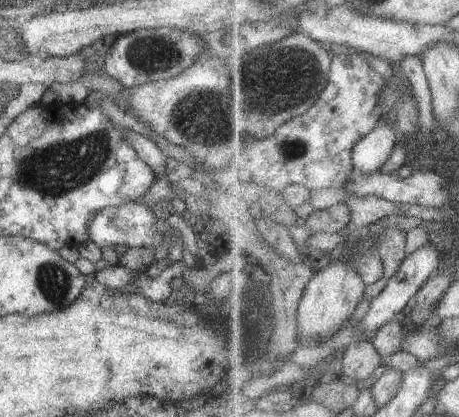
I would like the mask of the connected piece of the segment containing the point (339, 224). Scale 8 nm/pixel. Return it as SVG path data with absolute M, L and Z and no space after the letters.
M340 202L329 209L316 209L306 219L306 227L313 233L340 232L350 226L353 219L348 202Z

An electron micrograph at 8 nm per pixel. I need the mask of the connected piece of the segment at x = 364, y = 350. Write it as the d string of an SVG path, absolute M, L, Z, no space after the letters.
M362 341L351 344L344 356L343 372L357 380L370 378L374 370L382 366L383 356L374 342Z

